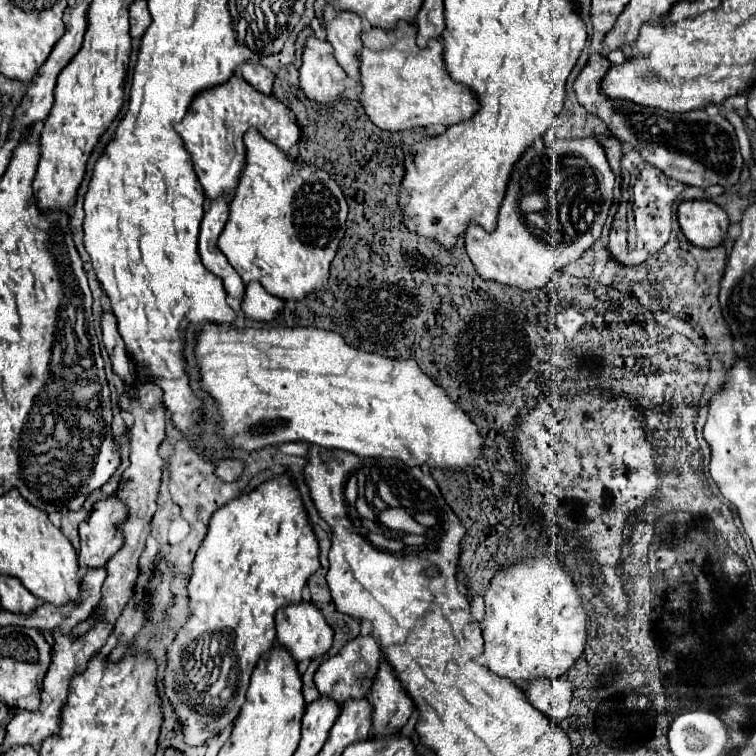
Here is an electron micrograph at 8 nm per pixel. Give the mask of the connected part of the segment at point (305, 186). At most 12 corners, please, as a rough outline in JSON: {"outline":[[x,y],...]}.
{"outline":[[243,138],[219,250],[245,316],[329,280],[347,202],[331,176]]}

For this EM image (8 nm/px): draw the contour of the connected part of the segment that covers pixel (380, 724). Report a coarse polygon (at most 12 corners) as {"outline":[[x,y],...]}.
{"outline":[[385,654],[371,688],[373,734],[399,732],[413,700]]}

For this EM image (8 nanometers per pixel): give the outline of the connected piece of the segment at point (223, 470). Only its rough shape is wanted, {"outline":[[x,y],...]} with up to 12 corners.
{"outline":[[237,460],[217,462],[223,480],[237,480],[243,464]]}

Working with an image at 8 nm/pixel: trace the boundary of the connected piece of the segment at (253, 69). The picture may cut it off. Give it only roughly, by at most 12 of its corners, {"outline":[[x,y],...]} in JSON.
{"outline":[[251,60],[239,76],[255,90],[271,94],[273,74]]}

